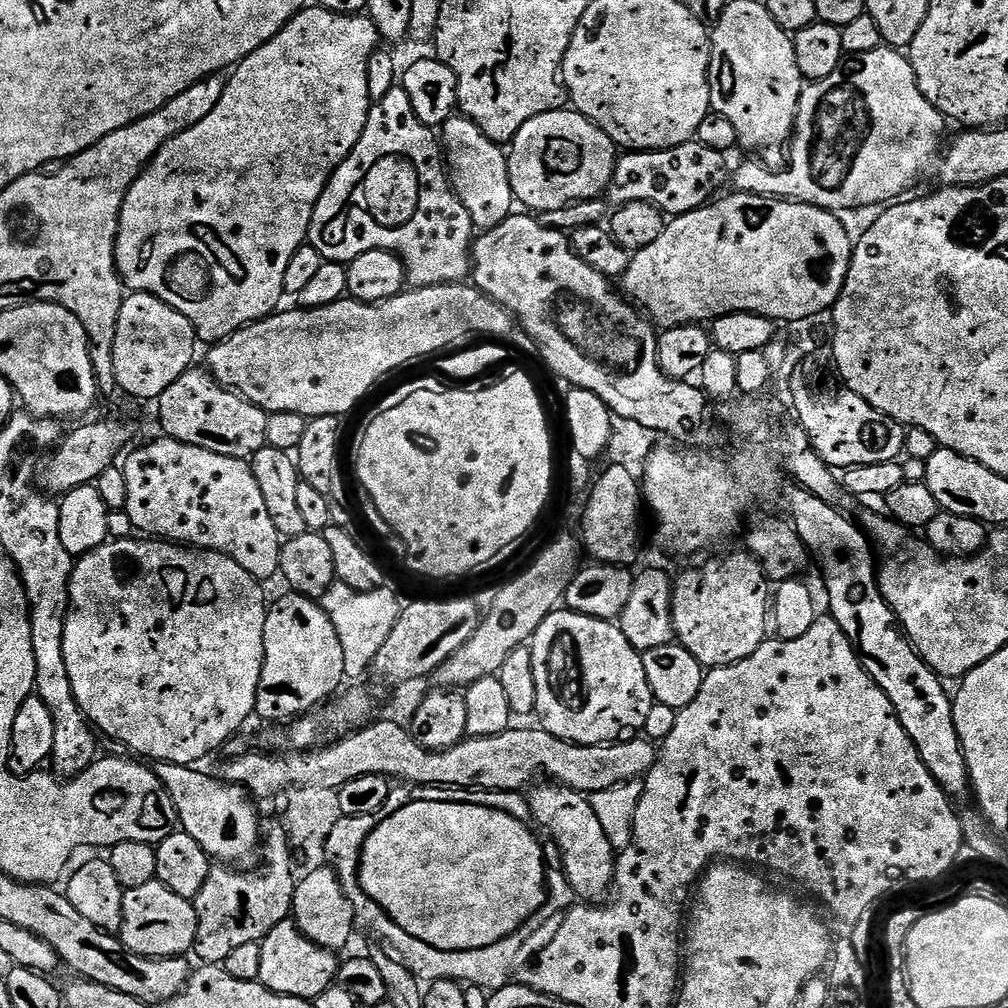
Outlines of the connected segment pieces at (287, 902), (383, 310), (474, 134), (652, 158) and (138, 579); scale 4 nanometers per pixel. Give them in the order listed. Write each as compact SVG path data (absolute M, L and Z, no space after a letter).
M283 827L272 828L269 832L267 829L266 852L267 848L268 864L261 863L255 870L213 866L206 878L206 886L202 886L197 894L194 903L198 914L198 934L194 952L204 959L201 961L205 965L223 965L236 948L246 946L246 942L259 944L270 930L274 930L274 926L278 926L278 922L291 917L298 872L294 867L294 851Z
M468 282L458 284L439 284L436 288L428 288L428 292L415 292L409 287L407 290L400 292L394 298L386 298L377 304L367 304L361 300L351 298L338 299L332 303L322 305L320 308L303 308L301 306L293 306L289 312L285 310L277 310L264 320L258 320L255 324L248 324L244 328L240 328L233 336L228 336L224 340L217 340L211 345L212 348L208 352L207 371L219 384L226 388L233 389L240 393L245 400L256 404L263 408L265 412L271 414L274 412L297 412L298 415L305 418L315 418L317 416L338 416L347 417L347 412L352 412L356 408L356 403L379 382L383 376L391 374L395 368L400 368L403 364L408 364L411 360L420 360L423 356L432 356L435 352L438 354L446 353L446 345L464 345L464 340L472 340L472 336L476 336L476 332L489 332L490 334L498 334L501 337L507 337L507 332L514 328L514 317L512 313L507 312L498 302L494 302L486 293L480 291L479 288Z
M463 114L450 117L439 129L438 139L452 190L462 202L462 206L466 206L466 214L470 214L473 225L477 229L487 230L513 215L514 197L505 149L486 138L486 134L478 130L476 123Z
M688 140L682 146L659 148L653 152L625 151L617 155L612 177L608 179L606 199L609 205L650 202L665 217L681 216L709 203L730 176L725 153L710 150L699 140Z
M112 538L92 552L79 557L72 565L70 606L62 642L62 650L66 658L66 674L70 674L70 686L74 690L74 698L78 706L101 733L104 731L110 739L125 744L132 751L129 753L145 761L199 765L199 760L204 760L211 752L218 751L224 743L225 747L239 733L236 731L248 719L253 719L256 711L258 682L264 665L266 614L269 610L266 600L264 604L264 592L260 588L263 588L261 581L255 580L250 573L242 570L242 566L238 566L238 562L234 562L221 552L209 552L207 548L185 546L159 538L127 540Z

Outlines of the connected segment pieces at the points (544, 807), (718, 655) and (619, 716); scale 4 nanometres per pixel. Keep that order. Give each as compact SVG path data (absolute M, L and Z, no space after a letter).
M544 782L531 789L530 816L542 827L548 828L549 834L556 839L560 856L564 859L563 875L567 876L577 897L584 899L585 896L588 902L603 901L603 896L607 892L609 895L616 883L618 852L613 848L610 838L606 838L606 830L602 830L602 822L598 822L598 814L594 814L591 799L565 784Z
M747 550L732 552L721 560L708 560L701 568L688 568L674 580L672 590L672 621L675 639L706 670L730 666L750 658L762 646L770 632L770 581L762 566Z
M557 610L545 618L542 626L538 626L538 630L532 635L530 647L534 658L534 686L538 686L536 712L538 717L540 716L539 727L543 728L544 731L554 734L554 738L562 738L566 742L574 742L575 744L614 744L618 740L625 739L629 734L639 733L643 729L646 718L650 718L650 710L654 703L650 682L646 678L646 666L642 653L634 646L630 646L630 642L619 623L590 618L571 610Z

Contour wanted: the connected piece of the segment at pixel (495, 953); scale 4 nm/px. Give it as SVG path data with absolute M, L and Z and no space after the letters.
M384 918L381 921L381 938L389 944L387 947L411 968L416 979L421 982L454 980L485 990L504 988L507 984L513 983L514 973L521 963L520 955L524 952L525 933L523 931L502 938L502 942L494 942L494 946L482 946L478 950L443 952L437 948L431 948L426 942L416 940L410 934L406 934L406 930L402 930L402 926L398 926L393 920Z

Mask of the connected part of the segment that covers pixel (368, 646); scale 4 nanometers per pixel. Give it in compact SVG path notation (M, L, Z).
M343 582L332 583L322 599L322 606L338 630L338 638L344 651L344 671L349 677L360 676L371 669L378 650L390 638L394 622L398 622L402 600L399 600L388 586L377 586L369 592L359 592Z

